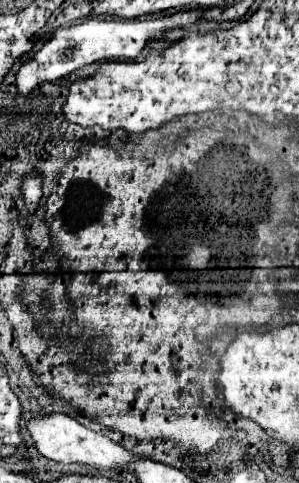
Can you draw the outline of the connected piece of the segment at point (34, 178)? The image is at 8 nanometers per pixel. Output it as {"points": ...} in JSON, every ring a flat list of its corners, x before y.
{"points":[[34,169,28,173,26,181,22,183,22,195,24,195,24,201,26,201,26,209,30,213,36,211,38,201,42,197,42,179,40,179,40,175]]}

